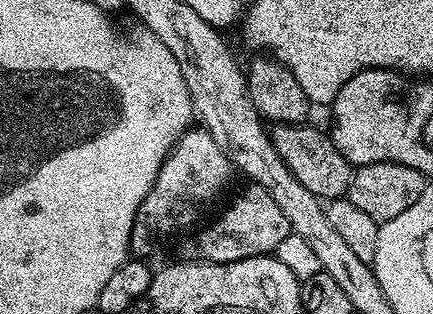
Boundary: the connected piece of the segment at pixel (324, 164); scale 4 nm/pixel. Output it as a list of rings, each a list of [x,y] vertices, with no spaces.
[[[275,124],[271,128],[271,139],[276,151],[280,153],[281,159],[293,176],[296,177],[304,189],[323,201],[333,201],[343,198],[350,189],[351,177],[354,172],[353,164],[335,147],[329,134],[311,124]]]

